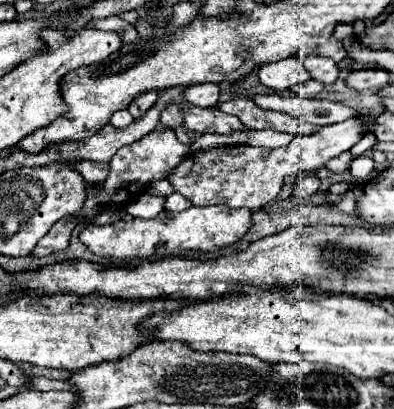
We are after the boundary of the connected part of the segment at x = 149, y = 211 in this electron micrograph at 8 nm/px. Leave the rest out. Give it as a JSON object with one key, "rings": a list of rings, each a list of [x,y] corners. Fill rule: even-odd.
{"rings":[[[142,194],[134,202],[128,204],[128,214],[136,218],[156,218],[164,210],[164,198],[162,196],[152,196],[152,194]]]}

